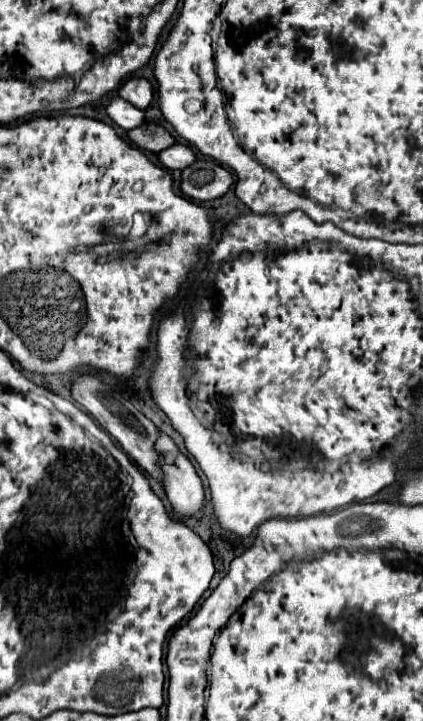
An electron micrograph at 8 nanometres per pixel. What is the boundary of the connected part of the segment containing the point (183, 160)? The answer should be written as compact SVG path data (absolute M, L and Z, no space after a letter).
M172 144L172 146L164 148L164 152L158 154L158 160L168 170L180 170L180 168L188 166L194 160L194 154L184 144Z

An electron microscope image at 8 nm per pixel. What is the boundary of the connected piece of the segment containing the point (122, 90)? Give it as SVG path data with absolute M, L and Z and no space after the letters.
M132 76L128 80L124 80L118 88L118 96L124 98L126 102L134 104L136 108L144 110L148 108L148 104L152 102L152 84L144 78L138 78L138 76Z

